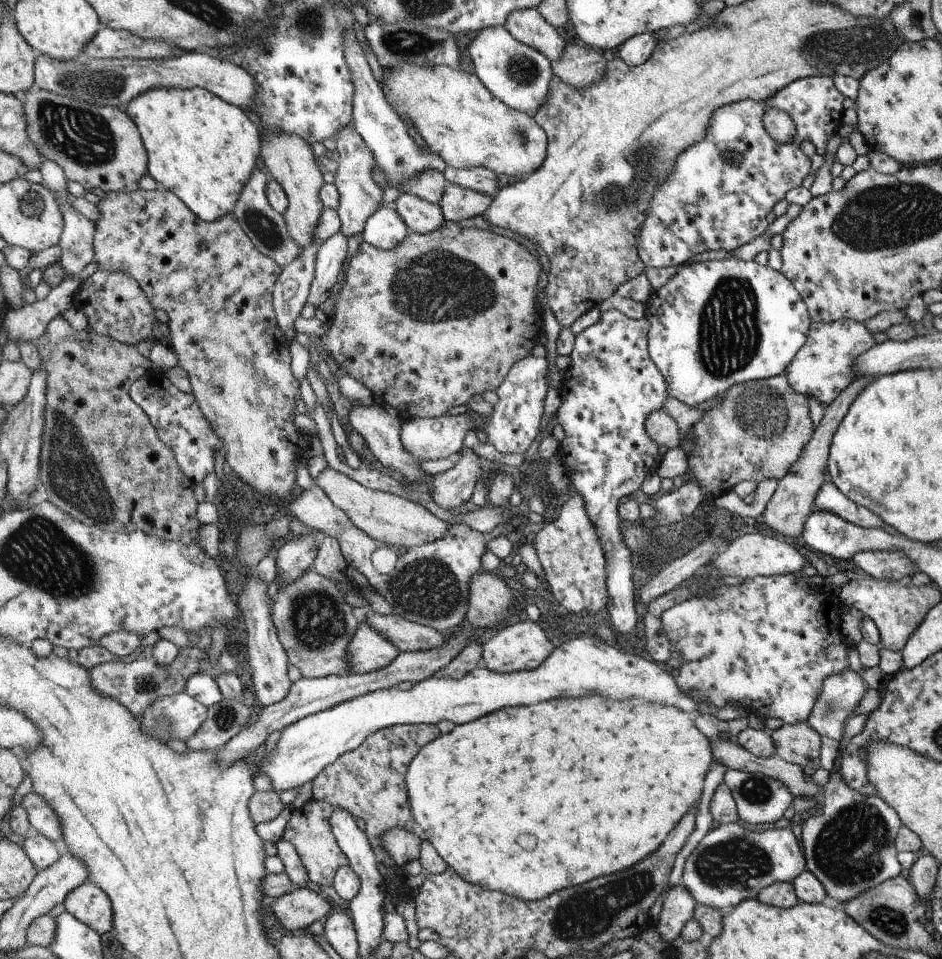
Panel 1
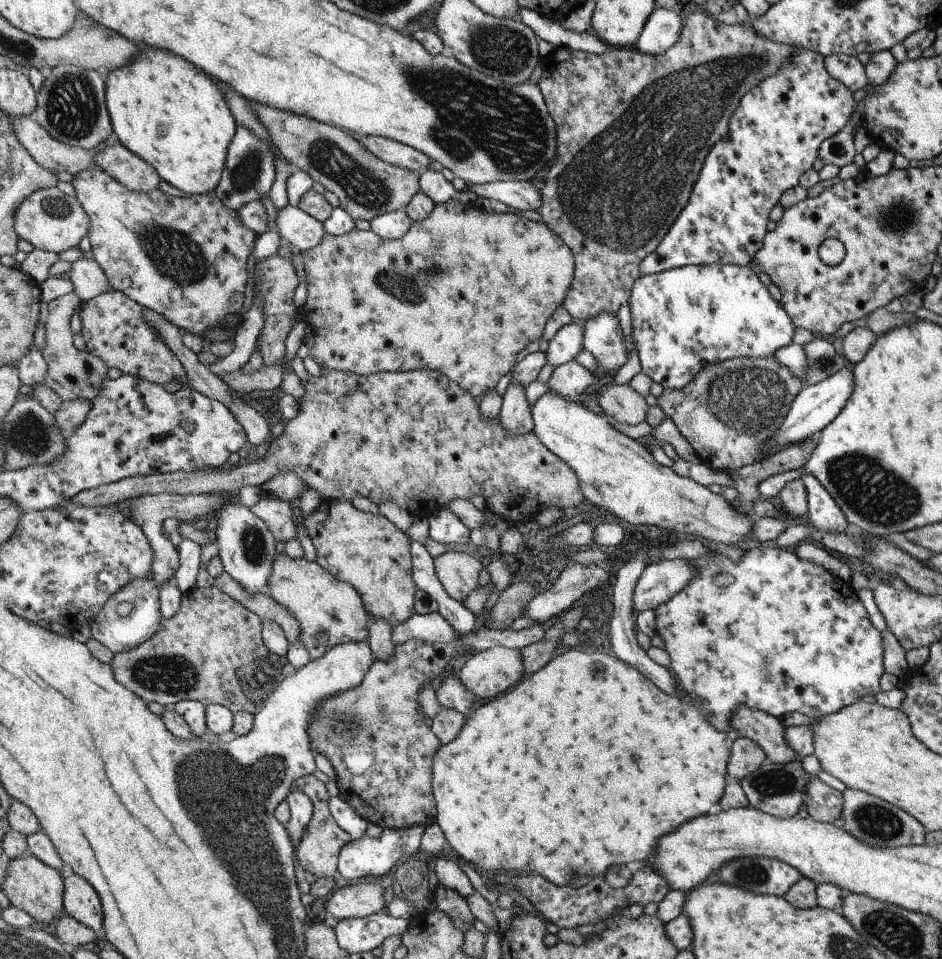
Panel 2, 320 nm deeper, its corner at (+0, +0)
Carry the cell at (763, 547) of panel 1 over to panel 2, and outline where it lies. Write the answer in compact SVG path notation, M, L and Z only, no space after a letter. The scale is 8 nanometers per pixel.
M686 558L650 564L634 588L634 613L655 610L694 580L696 568Z

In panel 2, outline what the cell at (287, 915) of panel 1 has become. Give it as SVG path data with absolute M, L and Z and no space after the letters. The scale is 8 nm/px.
M341 882L324 903L327 914L337 920L377 914L386 906L384 888L376 882L348 886Z

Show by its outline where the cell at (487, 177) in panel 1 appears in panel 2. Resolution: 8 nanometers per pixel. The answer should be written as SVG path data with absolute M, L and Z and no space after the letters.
M496 180L485 184L468 184L468 189L480 198L500 201L515 211L536 211L542 206L540 190L530 181Z

